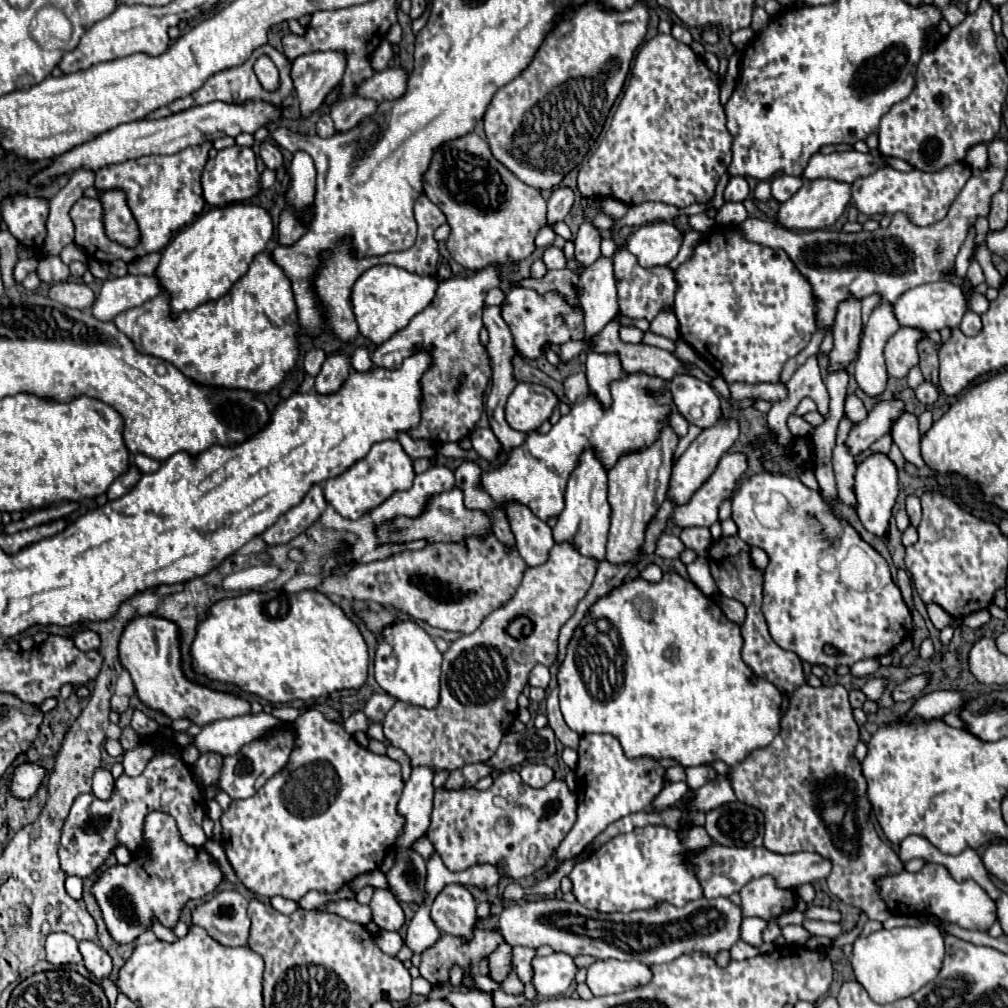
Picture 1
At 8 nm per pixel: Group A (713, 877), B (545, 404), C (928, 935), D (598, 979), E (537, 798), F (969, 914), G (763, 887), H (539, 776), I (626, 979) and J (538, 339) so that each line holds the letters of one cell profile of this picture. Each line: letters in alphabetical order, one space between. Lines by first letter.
A
B
C
D I
E
F
G
H
J

